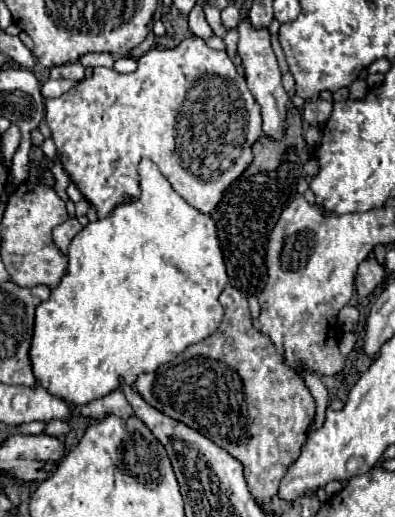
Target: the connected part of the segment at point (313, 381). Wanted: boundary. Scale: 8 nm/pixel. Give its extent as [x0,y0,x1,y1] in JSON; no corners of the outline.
[302,370,328,430]

